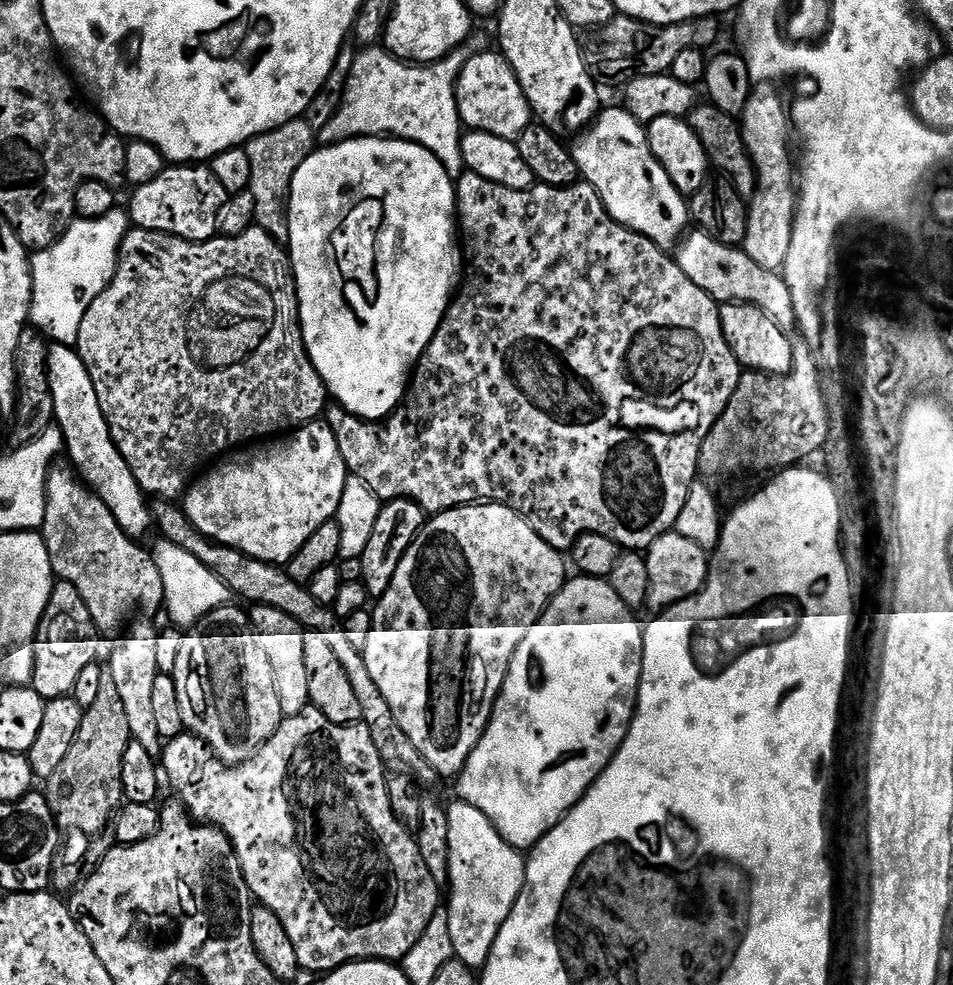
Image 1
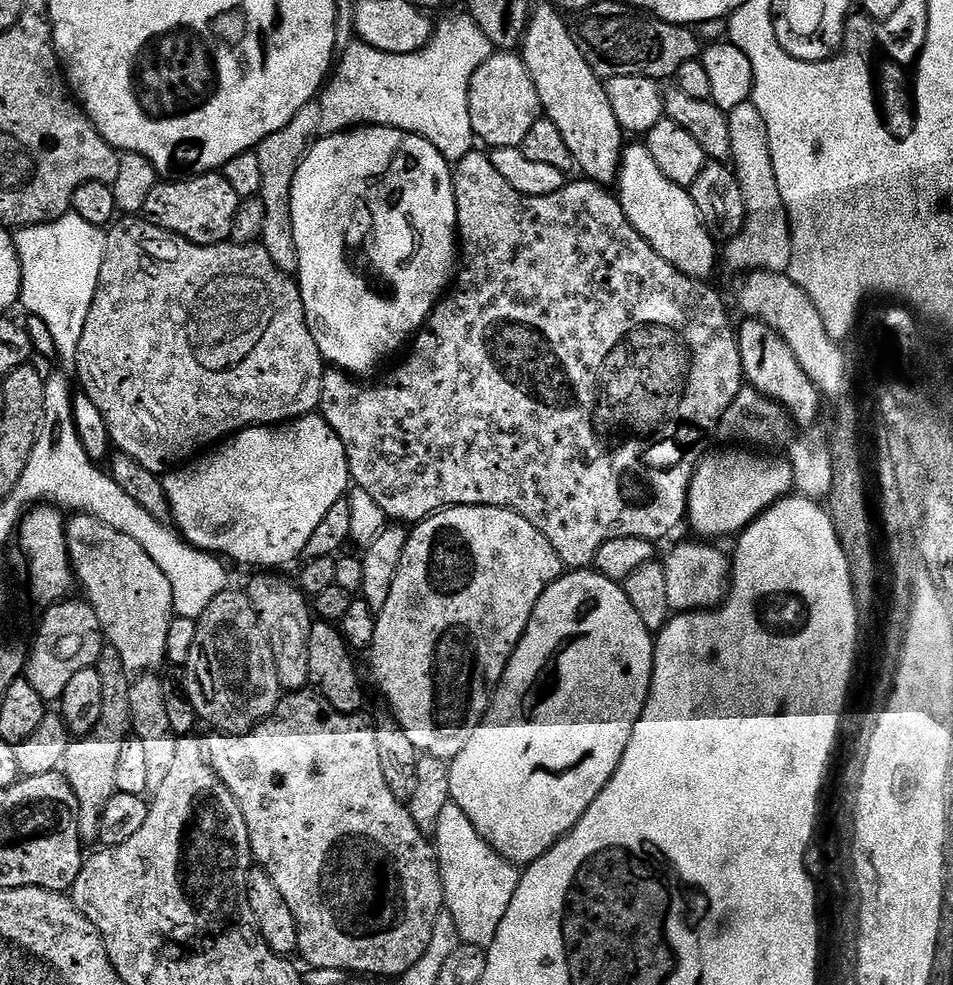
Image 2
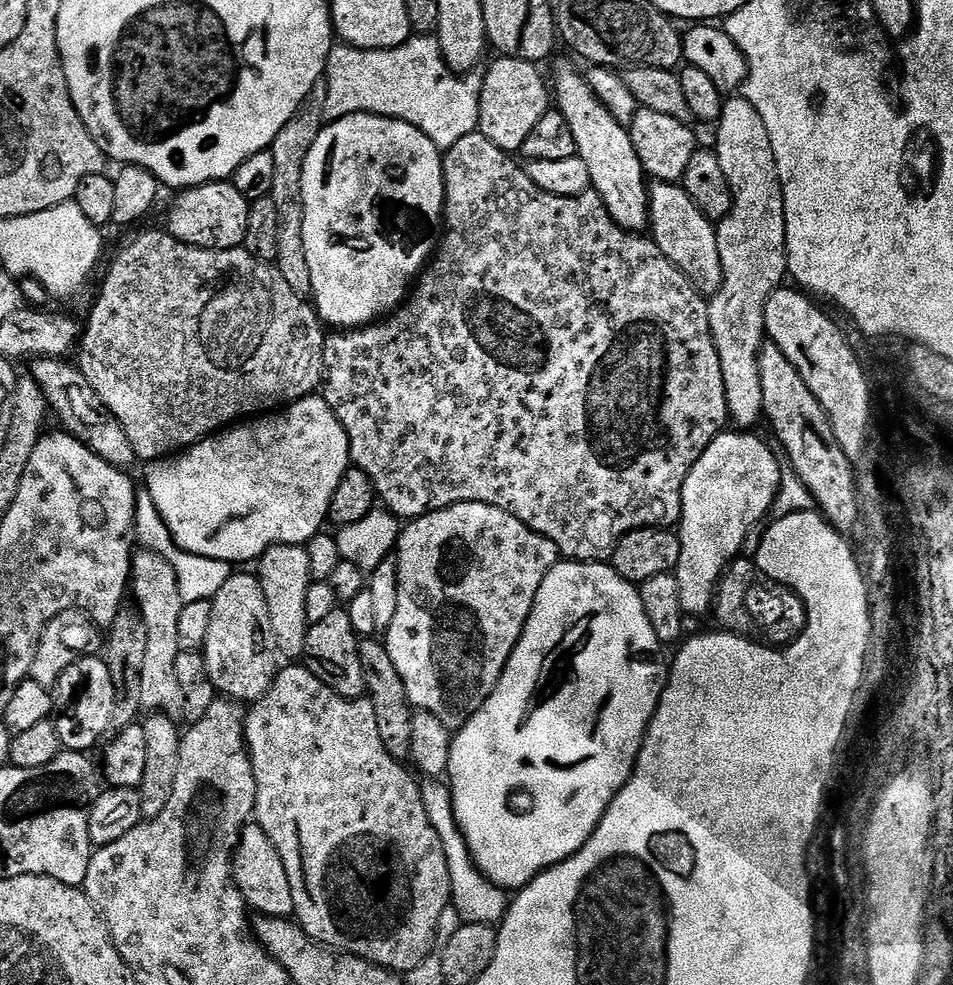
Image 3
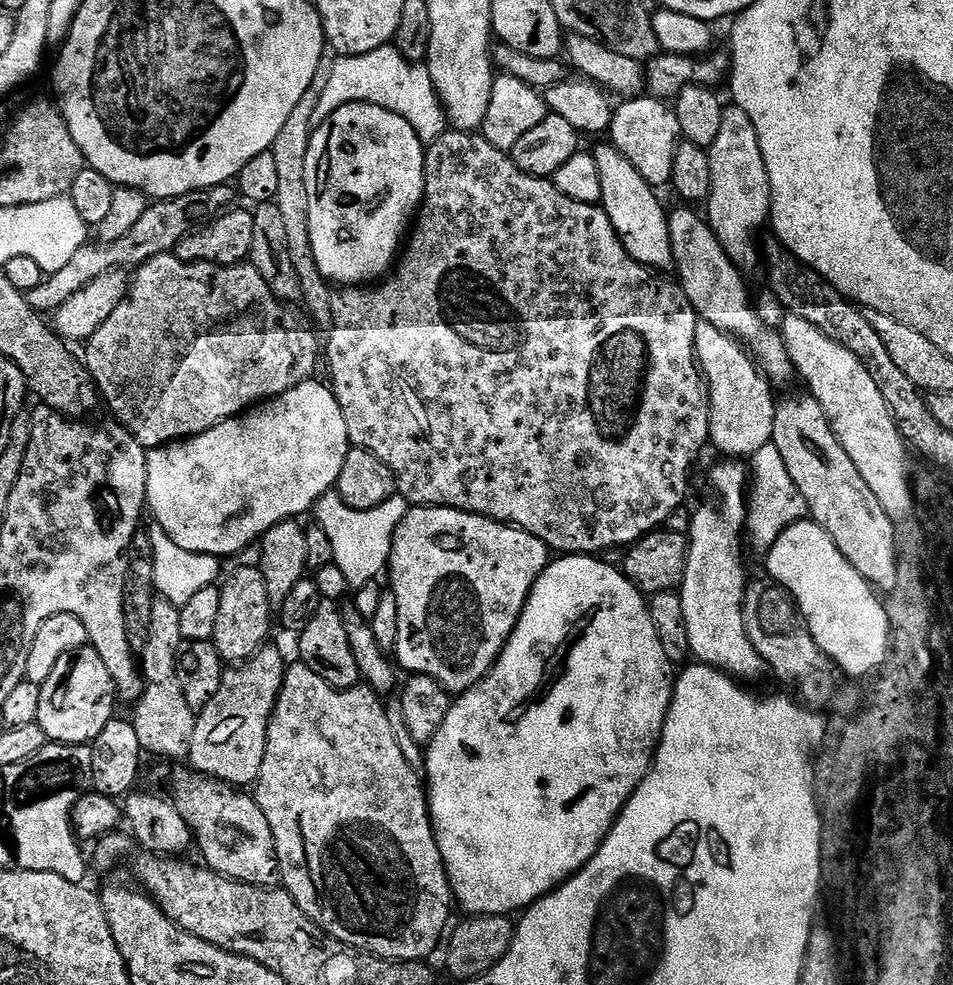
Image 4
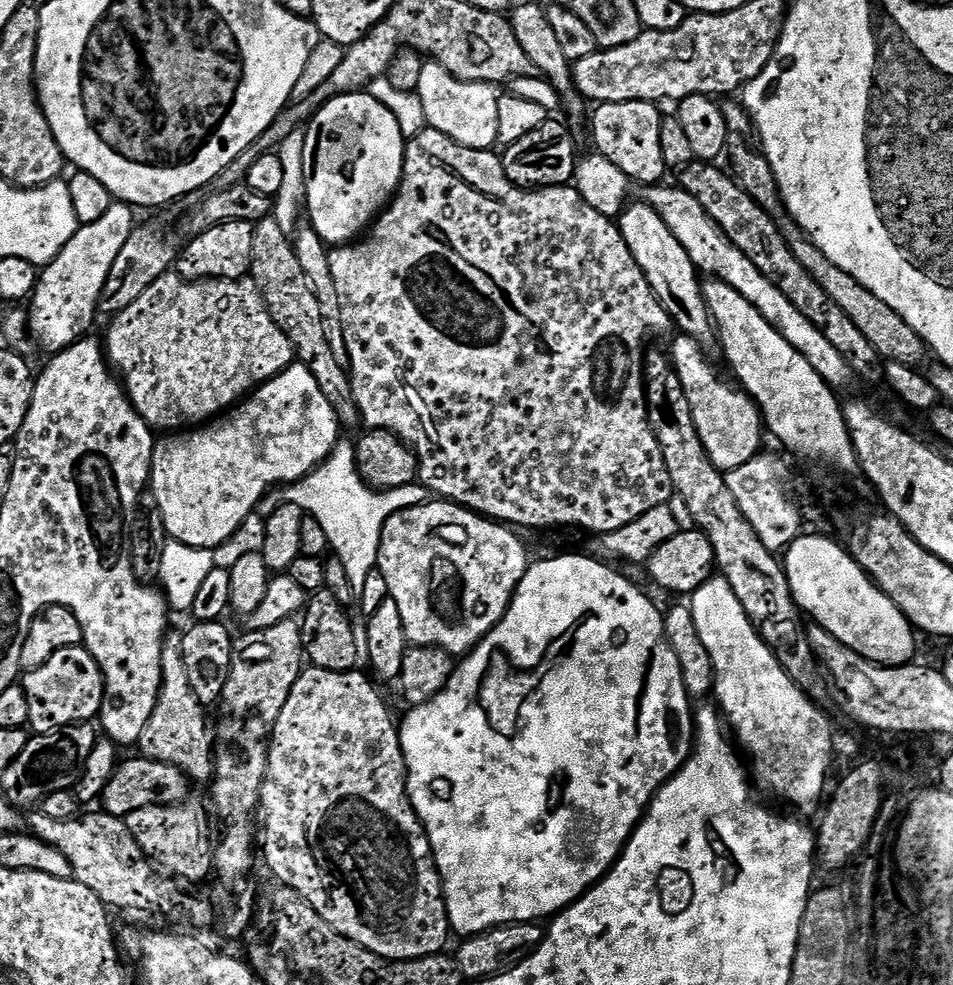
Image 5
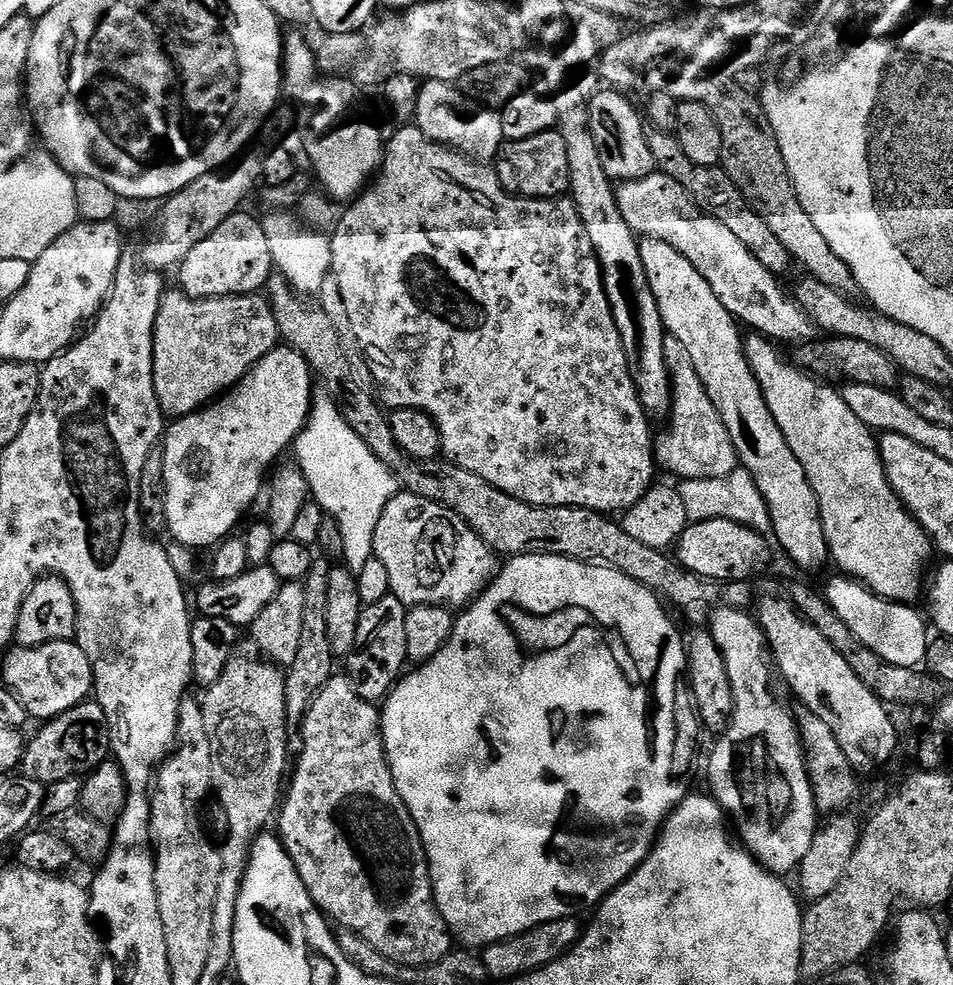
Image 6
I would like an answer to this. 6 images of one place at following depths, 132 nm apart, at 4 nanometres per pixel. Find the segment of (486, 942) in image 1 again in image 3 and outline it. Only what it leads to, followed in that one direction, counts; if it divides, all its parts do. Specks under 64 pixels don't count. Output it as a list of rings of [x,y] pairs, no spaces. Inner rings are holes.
[[[428,778],[420,784],[422,806],[426,806],[426,818],[430,818],[430,826],[442,838],[442,851],[446,854],[446,866],[450,866],[451,905],[458,910],[465,924],[499,925],[508,911],[510,896],[497,884],[491,884],[478,870],[474,858],[464,841],[464,835],[456,824],[456,815],[452,809],[452,790],[443,779]]]

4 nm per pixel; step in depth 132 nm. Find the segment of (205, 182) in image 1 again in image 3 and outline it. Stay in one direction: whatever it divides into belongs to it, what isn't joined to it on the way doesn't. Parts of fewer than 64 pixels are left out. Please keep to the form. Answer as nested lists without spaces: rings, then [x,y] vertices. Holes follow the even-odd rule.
[[[216,180],[213,184],[203,184],[197,188],[185,188],[180,196],[168,208],[168,224],[166,230],[178,242],[187,244],[189,248],[202,250],[230,250],[243,245],[246,238],[246,218],[250,218],[249,201],[228,180]]]

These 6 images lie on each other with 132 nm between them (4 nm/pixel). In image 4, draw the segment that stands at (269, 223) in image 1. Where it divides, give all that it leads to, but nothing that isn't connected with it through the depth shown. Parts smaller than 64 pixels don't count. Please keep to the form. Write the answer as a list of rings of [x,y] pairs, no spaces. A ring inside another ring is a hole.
[[[325,58],[320,61],[318,74],[314,74],[314,82],[310,82],[310,90],[302,94],[298,106],[294,106],[290,118],[286,118],[282,131],[279,132],[278,138],[274,138],[270,149],[274,154],[274,163],[278,169],[278,194],[274,202],[278,210],[282,210],[282,219],[286,225],[286,239],[290,245],[290,262],[294,262],[303,303],[308,303],[308,312],[312,315],[311,323],[317,329],[321,328],[320,330],[327,330],[332,326],[334,292],[329,281],[325,280],[318,270],[318,262],[314,262],[314,250],[310,246],[310,194],[306,194],[306,154],[310,150],[314,131],[312,122],[314,110],[318,107],[318,98],[322,98],[326,90],[326,82],[330,79],[331,69],[331,59]]]

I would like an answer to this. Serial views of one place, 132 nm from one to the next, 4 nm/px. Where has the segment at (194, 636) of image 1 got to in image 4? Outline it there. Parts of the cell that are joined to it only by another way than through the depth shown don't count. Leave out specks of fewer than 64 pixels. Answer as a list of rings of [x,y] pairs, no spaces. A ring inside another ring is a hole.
[[[240,568],[227,575],[220,588],[221,609],[218,610],[217,629],[214,630],[213,643],[225,662],[243,662],[256,655],[267,643],[270,632],[269,594],[266,593],[265,578],[259,568]]]

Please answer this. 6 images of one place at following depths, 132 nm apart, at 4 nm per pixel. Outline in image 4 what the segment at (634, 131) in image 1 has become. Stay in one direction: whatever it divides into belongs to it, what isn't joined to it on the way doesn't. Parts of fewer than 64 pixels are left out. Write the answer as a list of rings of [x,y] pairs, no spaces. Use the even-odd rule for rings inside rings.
[[[679,207],[671,209],[668,218],[672,262],[678,282],[683,286],[686,298],[690,298],[697,317],[703,323],[718,326],[723,332],[743,340],[769,384],[790,383],[794,380],[794,369],[790,354],[786,354],[784,339],[775,327],[767,328],[763,318],[748,305],[748,288],[740,277],[743,276],[741,269],[728,257],[726,250],[722,250],[707,219],[691,207]]]

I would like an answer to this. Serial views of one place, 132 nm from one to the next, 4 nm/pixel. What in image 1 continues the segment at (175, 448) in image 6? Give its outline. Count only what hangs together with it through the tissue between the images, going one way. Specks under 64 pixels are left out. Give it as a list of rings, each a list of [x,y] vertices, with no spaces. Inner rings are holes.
[[[327,422],[304,424],[283,438],[261,443],[257,452],[252,448],[255,447],[245,447],[220,462],[225,464],[212,466],[217,468],[209,467],[184,493],[182,507],[196,529],[217,544],[236,548],[268,564],[284,566],[298,554],[306,538],[310,538],[318,526],[335,517],[350,473]]]

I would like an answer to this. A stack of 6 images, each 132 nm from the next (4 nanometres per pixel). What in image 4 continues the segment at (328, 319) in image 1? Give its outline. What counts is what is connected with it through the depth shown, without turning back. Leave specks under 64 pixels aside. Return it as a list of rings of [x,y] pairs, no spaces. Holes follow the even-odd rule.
[[[353,102],[334,110],[334,114],[330,114],[330,118],[326,118],[326,122],[315,125],[310,150],[306,154],[306,194],[310,194],[310,246],[314,250],[314,262],[318,262],[318,270],[325,280],[336,286],[364,286],[389,275],[390,269],[397,263],[398,253],[406,240],[406,233],[409,231],[420,205],[424,202],[425,151],[426,145],[418,138],[414,126],[410,126],[410,122],[406,122],[406,118],[402,118],[382,106]]]

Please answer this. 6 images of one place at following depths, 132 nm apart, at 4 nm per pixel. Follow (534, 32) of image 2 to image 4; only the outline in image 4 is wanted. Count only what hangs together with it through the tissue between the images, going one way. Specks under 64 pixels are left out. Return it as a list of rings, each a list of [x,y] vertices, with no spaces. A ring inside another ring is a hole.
[[[612,143],[598,145],[594,148],[594,155],[602,186],[600,204],[610,218],[622,246],[626,246],[630,258],[634,258],[649,270],[671,269],[673,262],[668,229],[669,213],[666,208],[664,212],[660,205],[660,200],[656,197],[659,196],[657,189],[648,185],[646,178],[642,178],[642,174],[638,174],[638,170],[630,166],[630,158],[622,155]]]

